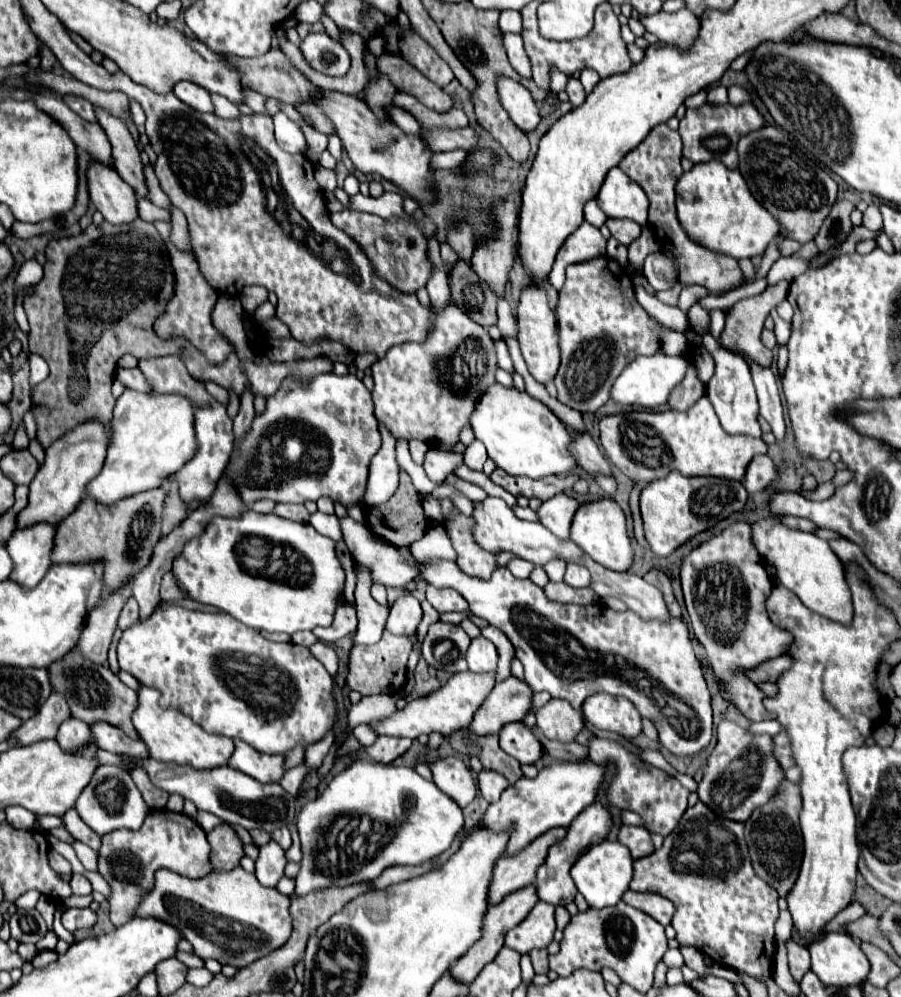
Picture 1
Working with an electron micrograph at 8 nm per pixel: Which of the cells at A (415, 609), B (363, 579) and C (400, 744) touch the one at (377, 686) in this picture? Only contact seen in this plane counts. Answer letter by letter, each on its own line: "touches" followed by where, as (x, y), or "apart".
A: touches (397, 634)
B: touches (370, 644)
C: apart

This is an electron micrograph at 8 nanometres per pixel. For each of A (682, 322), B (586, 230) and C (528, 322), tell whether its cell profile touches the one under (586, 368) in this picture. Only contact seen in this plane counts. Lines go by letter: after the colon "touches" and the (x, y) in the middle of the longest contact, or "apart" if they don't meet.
A: touches (643, 308)
B: touches (577, 262)
C: touches (557, 335)

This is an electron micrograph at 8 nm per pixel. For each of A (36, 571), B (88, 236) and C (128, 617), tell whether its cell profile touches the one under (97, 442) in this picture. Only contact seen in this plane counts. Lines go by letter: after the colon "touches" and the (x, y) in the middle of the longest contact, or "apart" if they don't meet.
A: touches (35, 524)
B: touches (75, 428)
C: apart

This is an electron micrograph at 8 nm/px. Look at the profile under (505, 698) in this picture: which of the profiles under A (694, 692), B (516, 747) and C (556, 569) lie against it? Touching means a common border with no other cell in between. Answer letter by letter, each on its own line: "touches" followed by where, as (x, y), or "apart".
A: touches (528, 685)
B: touches (506, 723)
C: apart

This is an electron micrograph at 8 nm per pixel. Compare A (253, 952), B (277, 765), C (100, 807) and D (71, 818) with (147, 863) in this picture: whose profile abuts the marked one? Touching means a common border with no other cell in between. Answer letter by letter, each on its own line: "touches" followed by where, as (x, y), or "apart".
A: touches (168, 870)
B: apart
C: touches (115, 830)
D: touches (101, 843)

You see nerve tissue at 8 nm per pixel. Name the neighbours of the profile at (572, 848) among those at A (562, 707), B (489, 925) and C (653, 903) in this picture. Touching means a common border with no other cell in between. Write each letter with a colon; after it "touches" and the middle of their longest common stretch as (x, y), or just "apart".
A: apart
B: touches (536, 891)
C: apart

